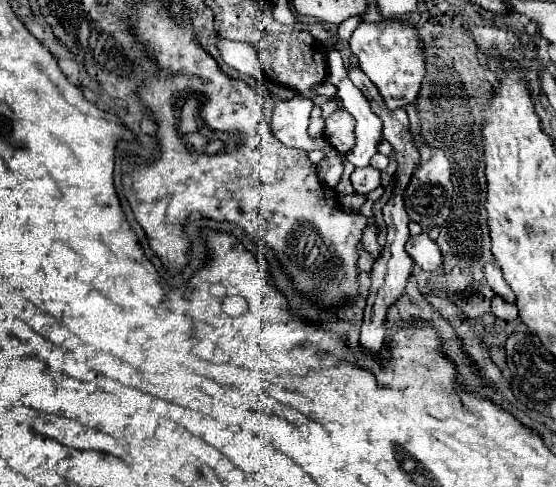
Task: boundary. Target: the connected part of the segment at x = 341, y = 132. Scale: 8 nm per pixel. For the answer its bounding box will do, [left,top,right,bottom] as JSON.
[325,107,355,153]

